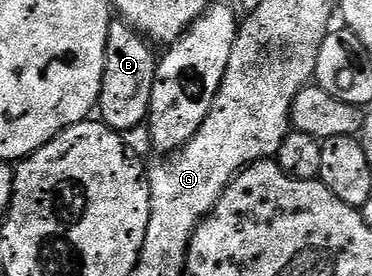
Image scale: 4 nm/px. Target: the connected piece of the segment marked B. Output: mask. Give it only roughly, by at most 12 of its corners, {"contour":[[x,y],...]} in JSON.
{"contour":[[123,21],[106,37],[99,122],[143,128],[158,62]]}

